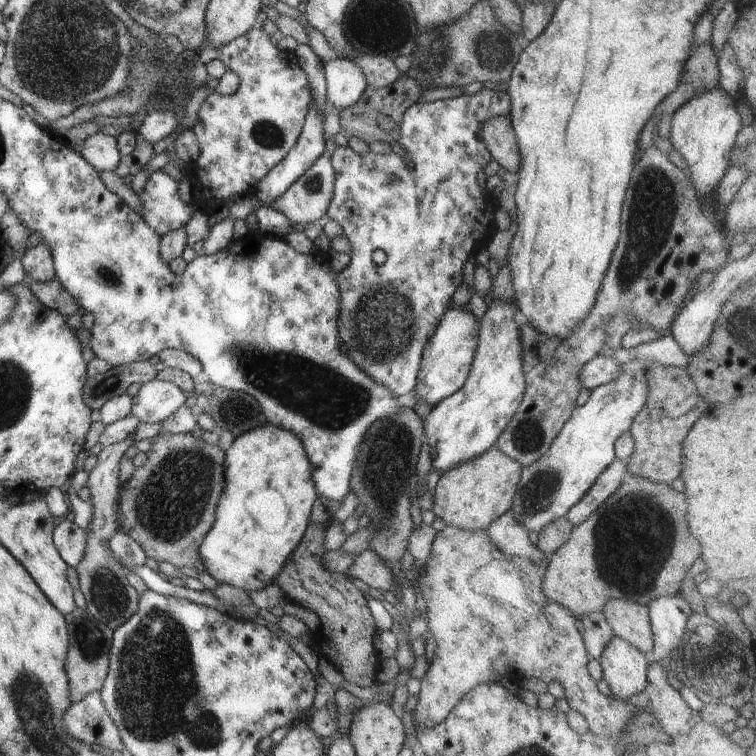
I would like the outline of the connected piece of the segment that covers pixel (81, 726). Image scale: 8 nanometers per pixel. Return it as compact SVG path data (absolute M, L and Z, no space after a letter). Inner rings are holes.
M101 691L92 692L84 700L71 704L62 720L63 728L76 740L100 744L113 752L126 752L118 727L104 706Z

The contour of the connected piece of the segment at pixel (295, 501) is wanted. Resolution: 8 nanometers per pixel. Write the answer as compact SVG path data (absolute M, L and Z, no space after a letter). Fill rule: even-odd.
M267 422L234 438L232 445L226 450L224 468L226 486L217 504L214 526L200 544L200 556L204 560L204 570L218 583L238 586L248 593L258 591L266 588L280 574L286 558L300 544L311 522L312 504L319 497L312 478L312 464L298 436ZM264 488L276 490L284 500L278 504L274 502L272 506L268 506L268 502L252 502L252 492Z

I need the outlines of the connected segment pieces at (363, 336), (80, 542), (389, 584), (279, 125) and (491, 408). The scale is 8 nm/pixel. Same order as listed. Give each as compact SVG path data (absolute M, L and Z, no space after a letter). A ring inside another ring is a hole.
M483 87L475 94L462 94L459 97L452 99L439 99L433 102L418 102L413 103L404 113L402 124L400 124L400 140L399 142L406 150L406 158L414 164L411 168L406 165L406 160L395 154L393 151L390 154L376 154L374 152L367 152L366 154L358 154L350 147L336 147L331 156L331 163L334 167L335 181L334 192L332 195L332 202L328 207L326 216L336 220L342 230L344 236L350 242L352 248L351 259L349 265L341 272L337 272L336 282L340 288L340 310L338 310L338 331L341 340L340 350L344 352L345 356L352 358L352 362L364 370L370 378L374 378L376 382L385 384L386 388L394 394L400 396L410 392L415 388L418 382L417 376L420 368L420 362L423 354L423 348L426 342L430 340L436 326L440 324L440 318L444 316L444 312L452 306L452 294L458 290L458 286L463 283L462 268L466 264L466 260L470 255L474 255L481 247L486 246L487 243L499 230L498 220L496 216L496 207L498 207L495 200L491 200L483 185L483 178L481 176L482 168L488 165L492 159L490 151L486 148L485 142L481 140L480 132L482 132L482 124L486 120L495 116L509 116L512 110L510 96L507 90L494 91L491 88ZM374 250L384 250L387 254L387 260L378 265L372 259Z
M65 518L54 529L53 541L64 562L68 566L78 566L88 545L85 530Z
M366 549L357 555L350 570L345 574L350 579L359 578L364 584L368 584L368 586L381 592L393 592L398 586L394 582L392 570L384 564L384 560L378 558L378 554L372 549Z
M252 28L240 38L228 42L218 51L218 57L227 70L240 76L240 86L234 94L209 94L197 113L193 131L200 144L200 156L193 165L193 170L198 173L195 176L198 186L194 184L194 188L202 192L196 202L204 204L225 204L232 196L253 193L262 178L296 146L312 100L308 76L298 65L294 51L284 51L272 44L264 29Z
M492 300L480 320L478 346L464 386L440 400L424 418L426 441L432 448L432 468L441 475L495 446L522 402L526 368L522 360L520 326L514 319L517 311L514 301Z

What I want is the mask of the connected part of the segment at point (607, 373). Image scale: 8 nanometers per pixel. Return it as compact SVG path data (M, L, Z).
M596 355L582 366L578 378L582 382L582 388L592 391L597 386L616 380L619 374L622 374L622 363L616 362L614 358Z

